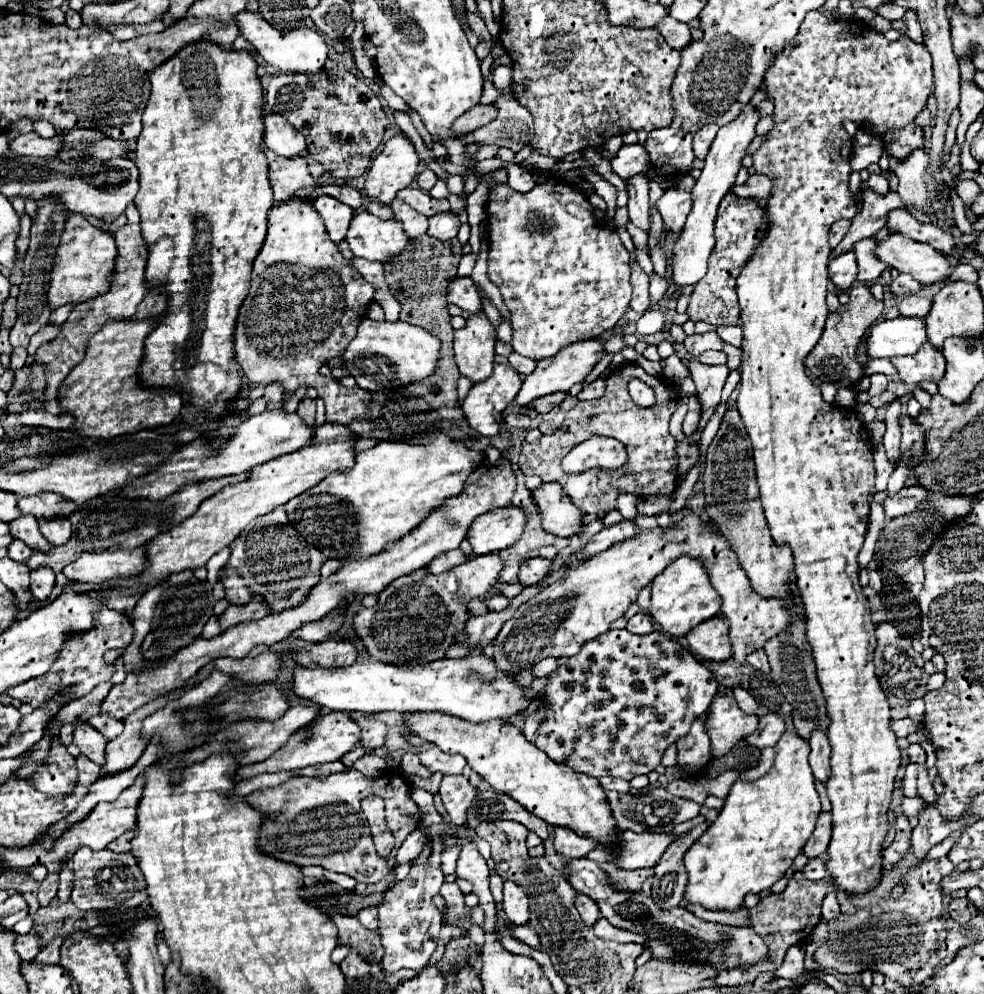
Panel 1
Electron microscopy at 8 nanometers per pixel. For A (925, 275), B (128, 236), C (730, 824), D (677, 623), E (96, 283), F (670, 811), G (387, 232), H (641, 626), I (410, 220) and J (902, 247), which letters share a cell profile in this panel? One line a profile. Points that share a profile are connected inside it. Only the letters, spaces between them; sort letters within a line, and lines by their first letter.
A J
B
C
D
E
F
G
H
I

